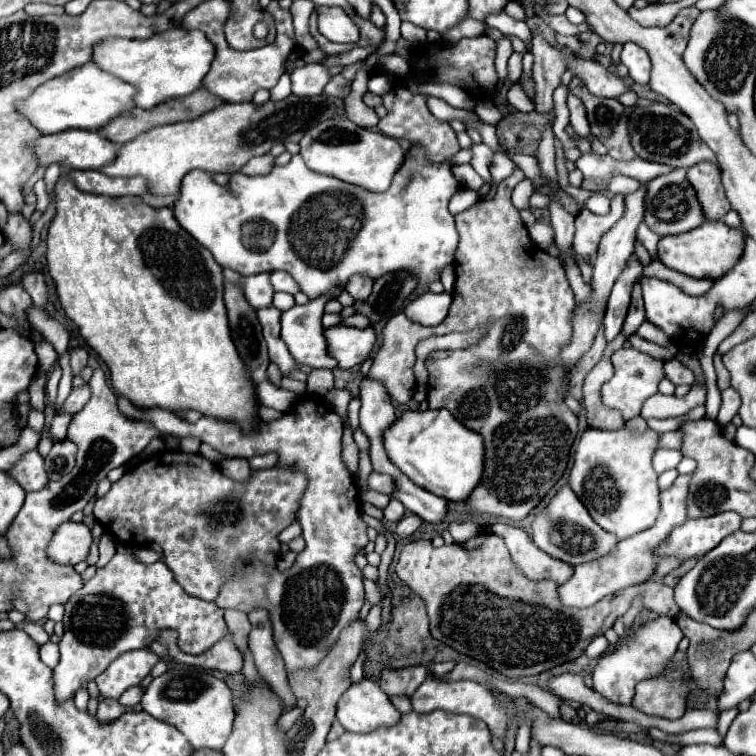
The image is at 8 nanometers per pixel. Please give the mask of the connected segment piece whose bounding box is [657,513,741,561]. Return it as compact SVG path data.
M721 513L705 519L687 519L685 525L677 525L677 529L669 533L667 543L657 549L657 557L677 557L679 561L703 557L739 527L741 517L737 517L737 513Z

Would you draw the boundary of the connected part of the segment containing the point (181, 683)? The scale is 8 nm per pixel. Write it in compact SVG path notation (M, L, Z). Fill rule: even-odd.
M171 661L169 669L163 675L155 677L145 689L141 705L149 715L177 727L187 737L193 749L221 751L235 719L233 693L221 679L213 677L209 671L189 665L177 665Z

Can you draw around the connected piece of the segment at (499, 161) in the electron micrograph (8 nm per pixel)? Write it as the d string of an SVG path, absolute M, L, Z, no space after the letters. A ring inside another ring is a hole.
M495 155L495 157L493 157L493 163L491 163L491 167L489 167L491 176L494 179L493 185L491 185L489 193L484 198L480 198L478 202L493 198L497 183L501 183L501 179L505 179L507 175L511 175L511 171L513 171L515 167L517 167L517 165L515 165L509 157L505 157L505 155Z

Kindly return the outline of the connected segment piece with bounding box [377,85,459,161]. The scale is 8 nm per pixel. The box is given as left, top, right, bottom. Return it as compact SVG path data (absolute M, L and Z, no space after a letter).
M393 85L387 93L381 95L381 99L383 99L383 107L387 109L387 115L377 125L381 133L393 139L409 139L409 143L413 145L423 145L429 161L447 161L459 151L457 135L451 129L451 125L437 121L427 109L427 95L413 93L409 91L409 87L403 85Z

